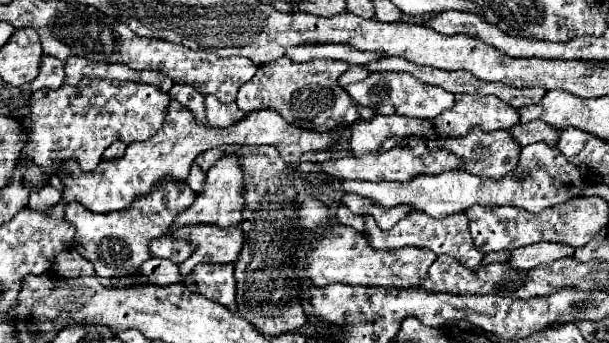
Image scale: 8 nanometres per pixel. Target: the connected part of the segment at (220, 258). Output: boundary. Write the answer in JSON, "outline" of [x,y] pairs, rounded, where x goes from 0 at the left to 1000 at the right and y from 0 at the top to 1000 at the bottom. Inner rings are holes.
{"outline":[[[304,659],[291,671],[287,694],[300,694],[323,717],[323,735],[300,770],[297,787],[317,787],[327,764],[376,770],[389,764],[399,723],[399,676],[392,665],[356,665],[356,659]]]}

